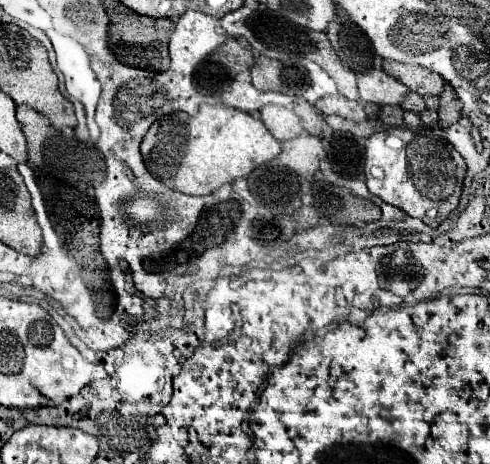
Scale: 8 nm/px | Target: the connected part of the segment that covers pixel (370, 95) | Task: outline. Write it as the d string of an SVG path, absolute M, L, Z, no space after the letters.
M372 70L360 76L358 80L358 90L360 90L360 100L378 104L378 106L400 106L410 92L402 82L396 78L388 76L384 70Z

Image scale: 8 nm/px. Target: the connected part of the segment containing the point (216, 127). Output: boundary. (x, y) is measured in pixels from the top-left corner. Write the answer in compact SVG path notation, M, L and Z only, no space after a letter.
M202 104L196 116L188 116L184 112L174 112L170 116L164 116L150 126L148 134L142 140L142 156L150 174L160 182L166 182L168 188L192 196L212 194L214 190L218 190L228 182L246 178L256 166L276 158L278 154L280 154L280 142L272 138L272 134L266 130L260 118L254 118L248 112L220 104Z

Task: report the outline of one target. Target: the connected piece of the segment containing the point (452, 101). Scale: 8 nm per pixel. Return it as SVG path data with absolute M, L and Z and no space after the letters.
M446 84L446 86L444 86L444 92L442 92L442 96L440 96L440 110L438 110L440 120L438 120L438 124L440 124L442 128L448 128L448 126L452 126L454 122L458 122L460 114L462 114L462 102L458 100L454 88L452 88L450 84Z

